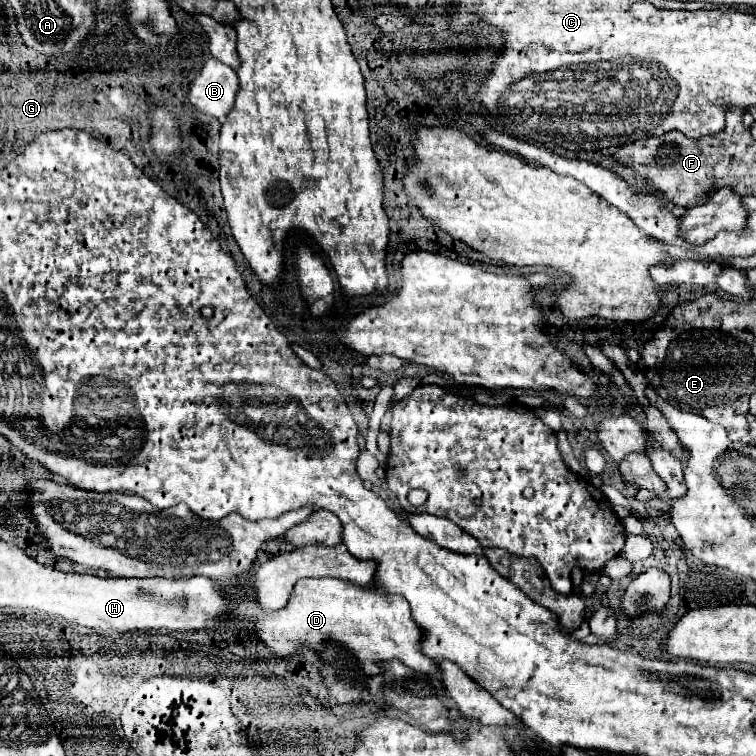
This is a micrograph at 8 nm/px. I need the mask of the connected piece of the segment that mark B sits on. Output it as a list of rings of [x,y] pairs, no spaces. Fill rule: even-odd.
[[[209,58],[203,70],[195,76],[189,86],[189,102],[203,114],[225,120],[227,112],[235,104],[235,94],[239,92],[239,78],[233,68]]]

